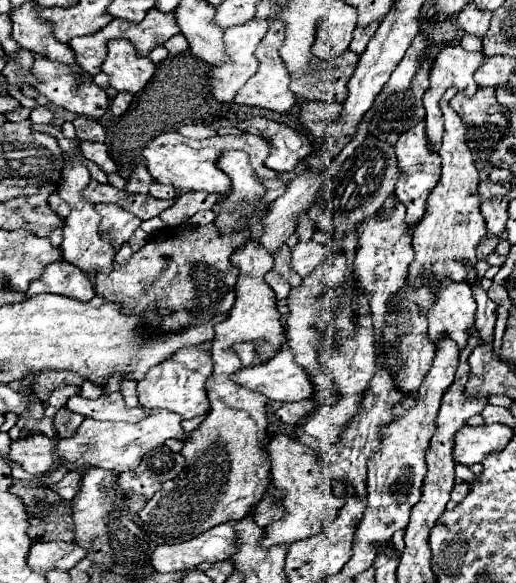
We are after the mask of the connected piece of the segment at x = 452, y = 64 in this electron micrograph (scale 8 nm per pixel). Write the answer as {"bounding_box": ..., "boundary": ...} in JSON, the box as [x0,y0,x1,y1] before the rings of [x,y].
{"bounding_box":[424,46,486,150],"boundary":[[[446,46],[446,48],[438,54],[438,58],[436,58],[432,70],[430,70],[430,88],[428,88],[426,94],[424,94],[426,134],[428,134],[428,138],[430,138],[430,146],[434,146],[436,150],[438,150],[438,146],[440,146],[440,142],[442,142],[442,134],[444,134],[444,128],[442,128],[442,112],[440,112],[440,106],[438,106],[440,98],[444,96],[444,92],[446,92],[448,86],[456,86],[458,92],[464,92],[466,96],[472,96],[472,94],[478,90],[478,86],[476,86],[476,82],[474,82],[472,76],[474,76],[474,72],[482,66],[484,58],[486,58],[486,54],[484,54],[482,50],[480,50],[480,52],[468,52],[468,50],[464,50],[462,46]]]}

